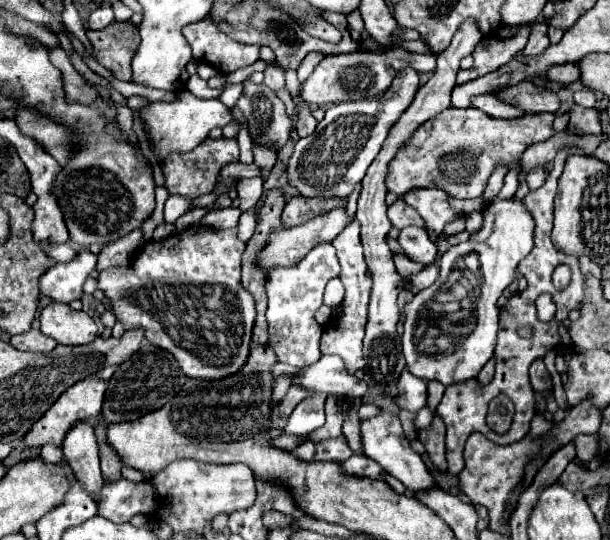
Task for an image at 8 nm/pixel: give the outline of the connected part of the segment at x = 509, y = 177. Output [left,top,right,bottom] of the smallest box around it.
[492,160,521,203]

